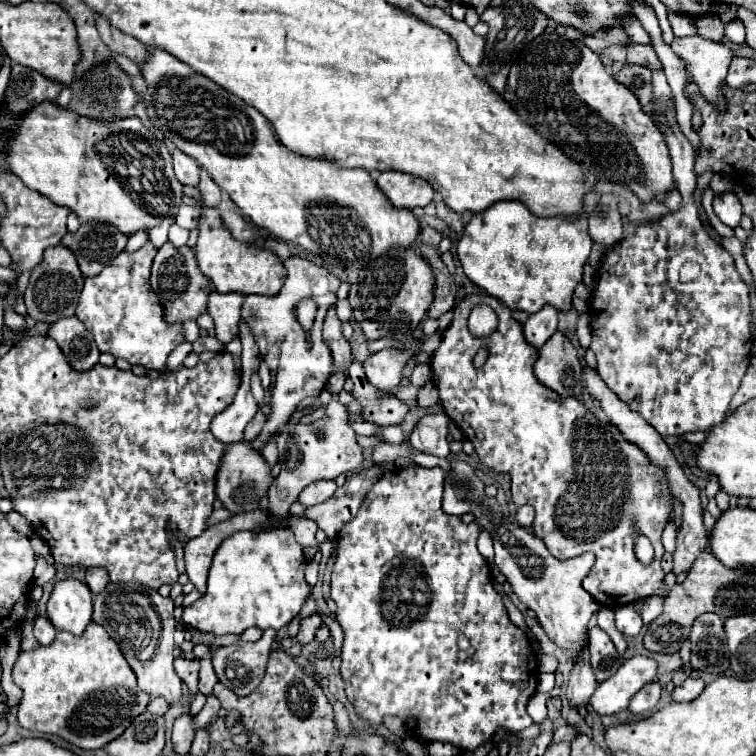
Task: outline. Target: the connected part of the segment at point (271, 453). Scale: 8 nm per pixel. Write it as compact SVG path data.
M273 436L263 448L261 448L261 454L265 456L265 460L269 464L277 464L277 436Z

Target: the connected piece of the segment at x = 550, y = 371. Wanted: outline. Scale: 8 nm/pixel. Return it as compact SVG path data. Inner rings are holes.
M555 332L541 348L533 368L539 382L561 396L579 396L583 392L581 362L577 350L563 332Z

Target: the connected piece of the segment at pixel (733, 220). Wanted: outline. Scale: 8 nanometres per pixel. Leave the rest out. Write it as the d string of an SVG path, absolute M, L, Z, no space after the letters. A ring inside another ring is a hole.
M727 192L727 194L721 194L713 200L713 210L715 214L719 216L719 220L723 224L727 224L729 228L737 228L741 218L743 218L743 208L741 208L741 202L735 194Z

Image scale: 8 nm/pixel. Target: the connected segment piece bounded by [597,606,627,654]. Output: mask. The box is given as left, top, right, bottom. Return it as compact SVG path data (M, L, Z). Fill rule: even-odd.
M603 606L603 608L599 610L599 614L597 614L597 622L599 622L599 626L609 634L609 638L613 640L613 644L617 646L617 650L623 654L625 648L627 648L627 642L625 642L623 634L619 634L619 630L615 628L615 612L609 610L607 606Z

